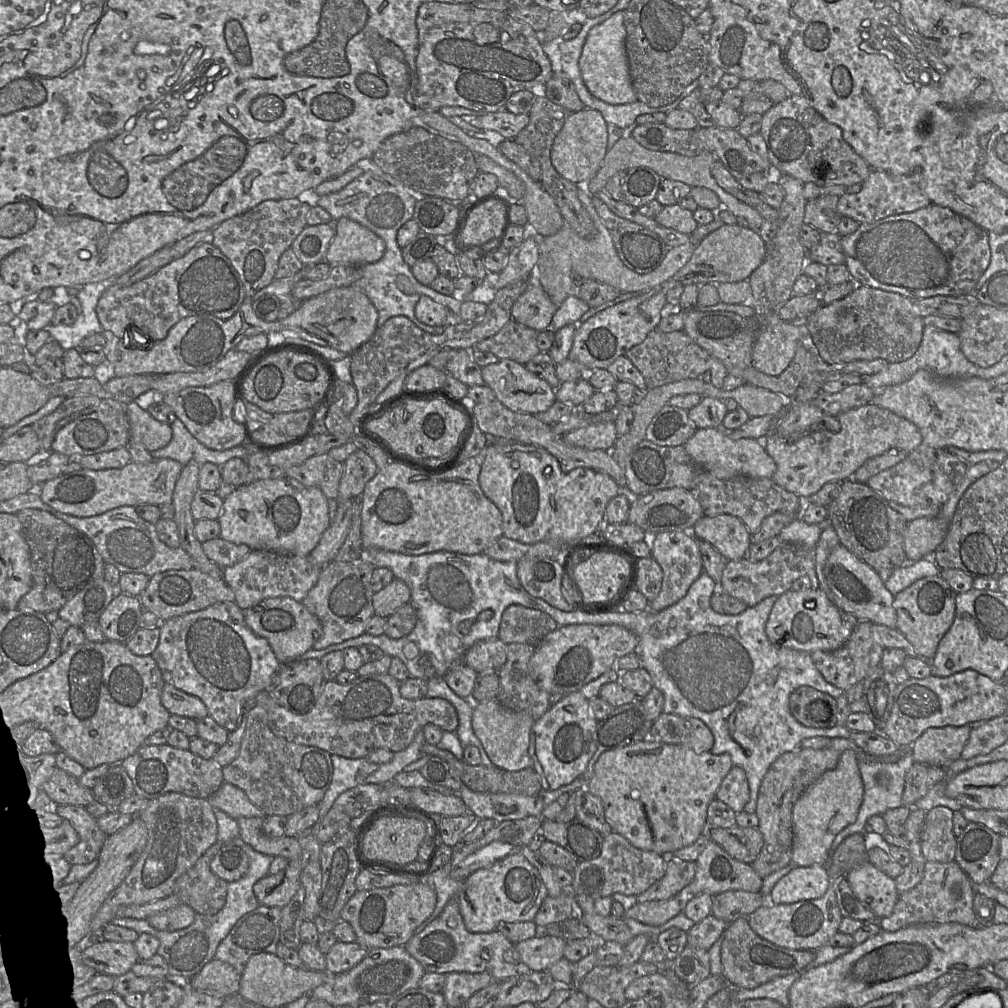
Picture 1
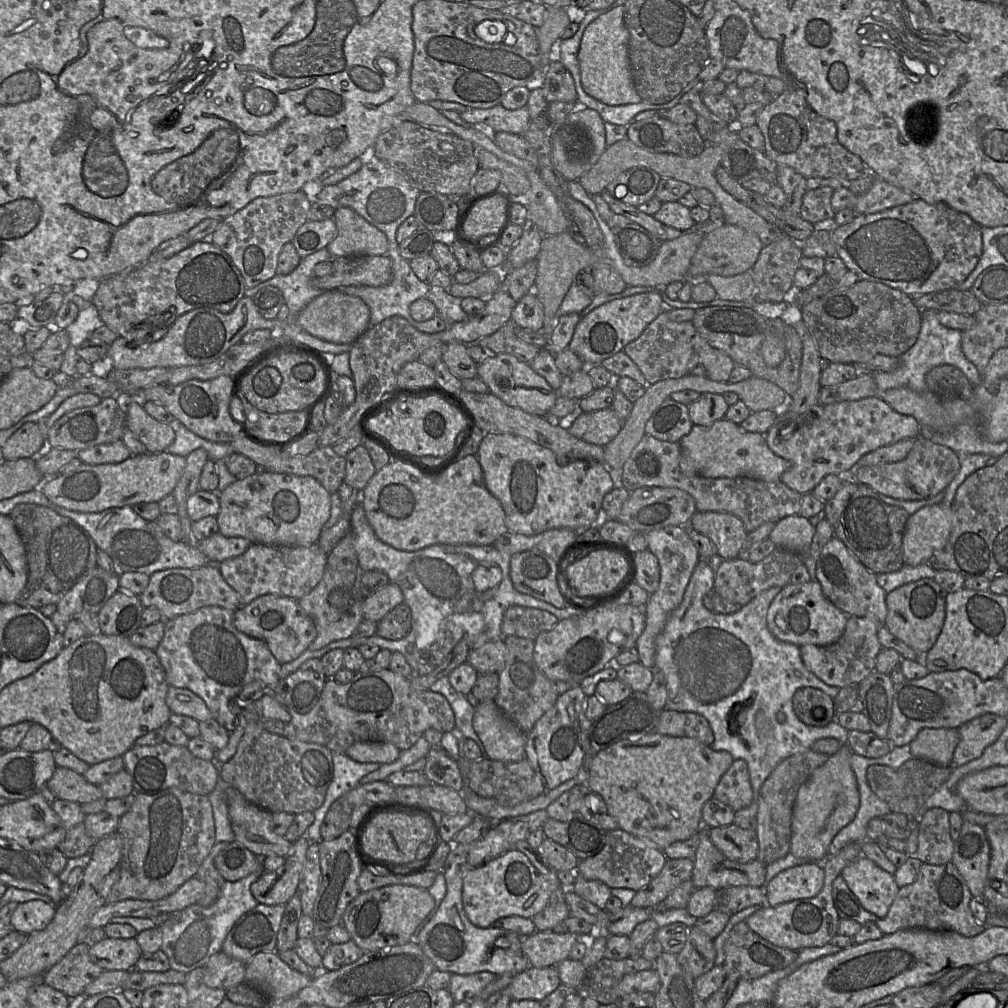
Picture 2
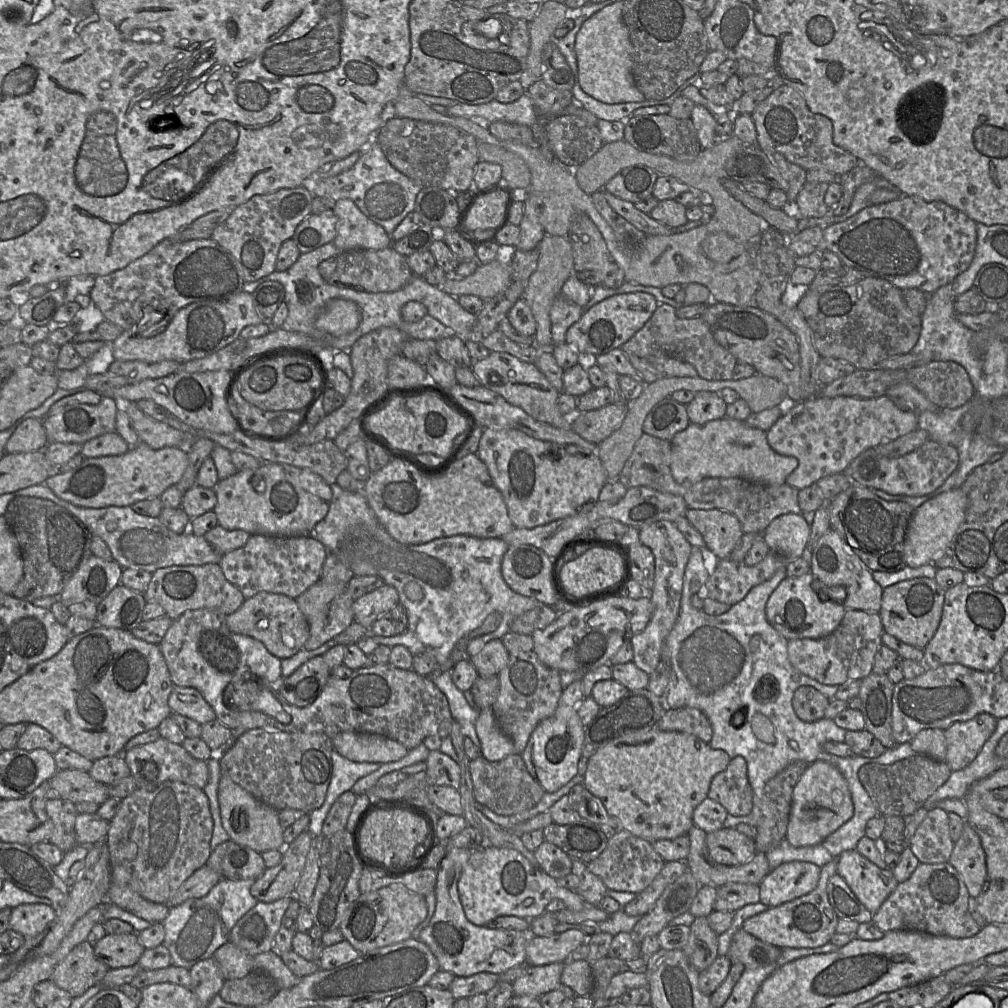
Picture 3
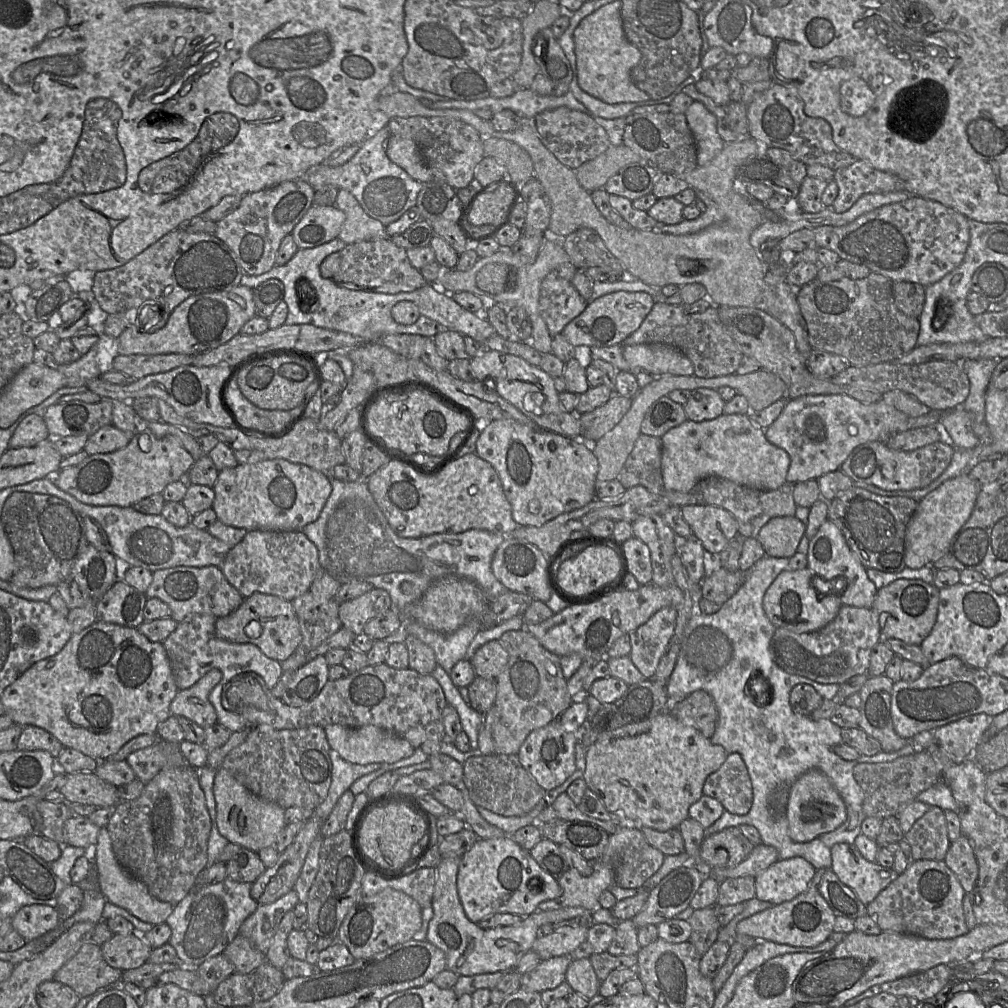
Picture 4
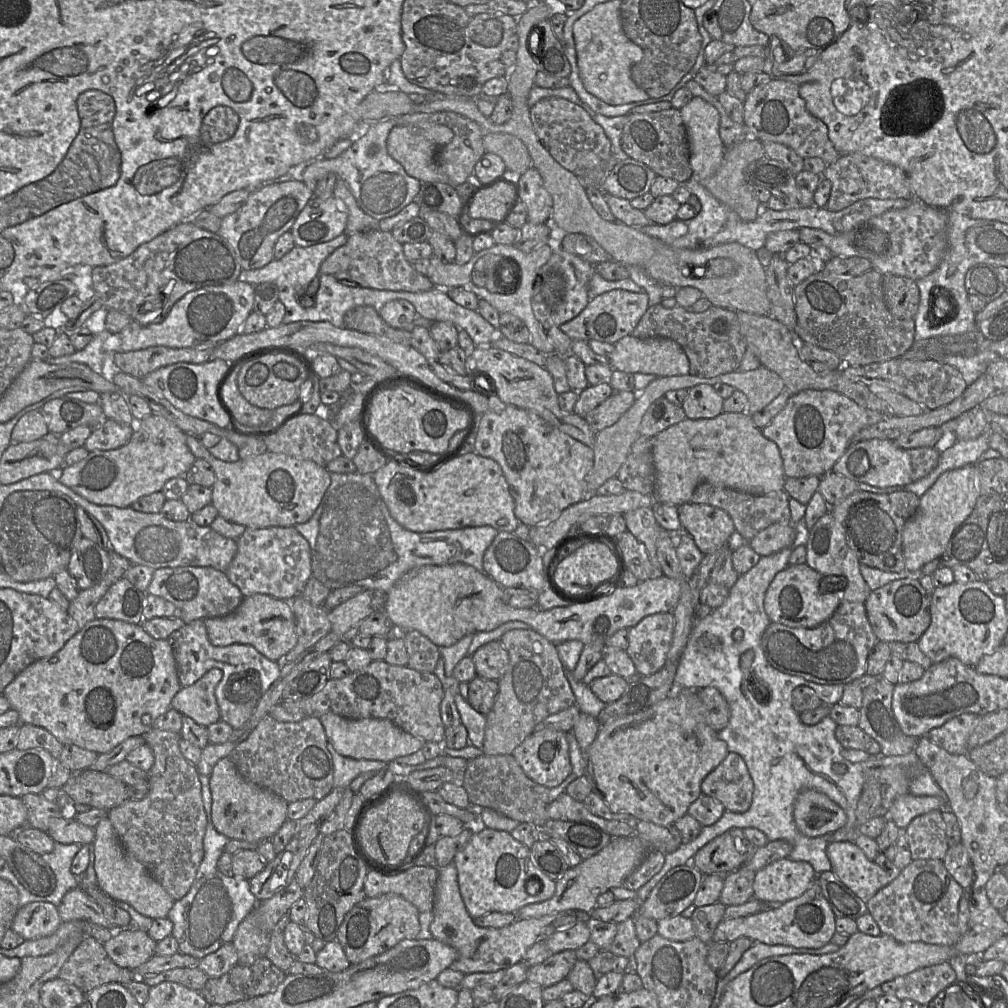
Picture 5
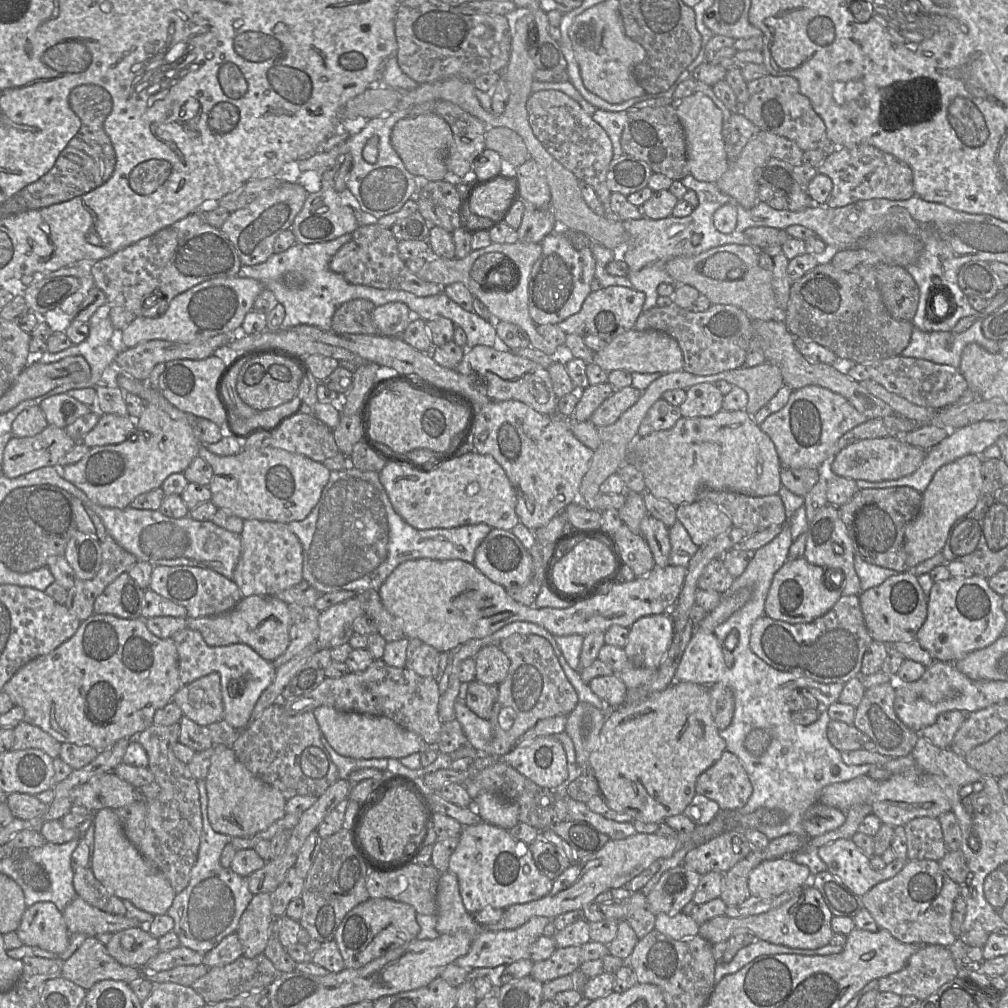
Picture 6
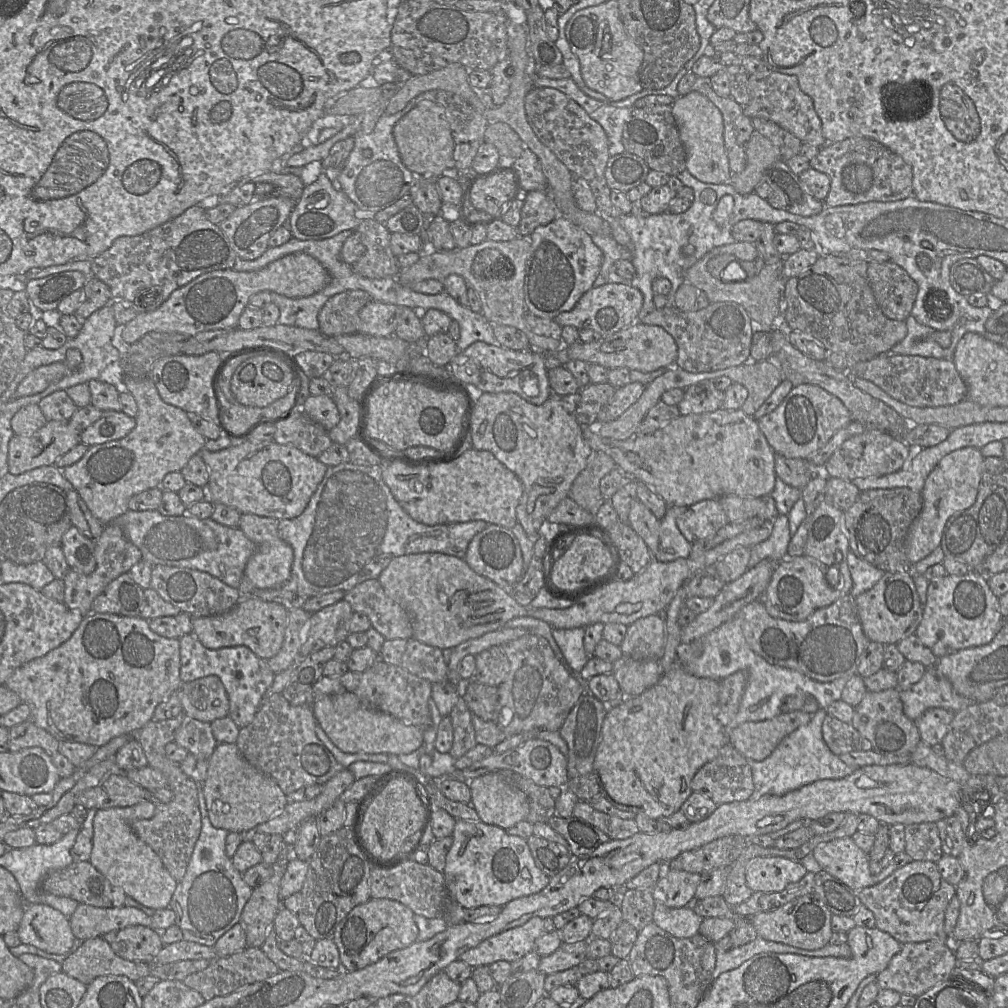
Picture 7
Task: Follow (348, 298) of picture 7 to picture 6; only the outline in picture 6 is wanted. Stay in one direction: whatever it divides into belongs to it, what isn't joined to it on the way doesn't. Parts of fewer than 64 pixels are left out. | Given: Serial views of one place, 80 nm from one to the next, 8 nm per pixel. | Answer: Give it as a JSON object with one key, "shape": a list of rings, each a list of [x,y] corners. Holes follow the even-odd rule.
{"shape":[[[354,299],[341,304],[335,311],[331,329],[338,333],[378,335],[373,320],[376,306],[366,299]]]}

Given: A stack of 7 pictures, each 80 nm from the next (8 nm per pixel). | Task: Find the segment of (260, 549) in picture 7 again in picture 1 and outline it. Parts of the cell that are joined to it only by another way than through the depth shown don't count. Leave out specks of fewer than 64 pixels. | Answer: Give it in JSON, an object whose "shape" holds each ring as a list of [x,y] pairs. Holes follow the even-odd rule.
{"shape":[[[252,550],[236,564],[223,568],[222,578],[233,591],[237,606],[246,610],[268,598],[290,597],[301,602],[316,584],[321,570],[312,566],[307,557]]]}

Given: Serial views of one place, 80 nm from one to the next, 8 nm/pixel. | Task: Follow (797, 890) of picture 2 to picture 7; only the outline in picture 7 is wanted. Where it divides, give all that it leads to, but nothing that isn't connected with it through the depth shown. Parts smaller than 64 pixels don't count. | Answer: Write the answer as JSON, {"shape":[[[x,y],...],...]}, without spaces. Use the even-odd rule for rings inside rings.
{"shape":[[[755,857],[745,868],[747,886],[753,892],[779,892],[807,873],[800,861],[784,857]]]}

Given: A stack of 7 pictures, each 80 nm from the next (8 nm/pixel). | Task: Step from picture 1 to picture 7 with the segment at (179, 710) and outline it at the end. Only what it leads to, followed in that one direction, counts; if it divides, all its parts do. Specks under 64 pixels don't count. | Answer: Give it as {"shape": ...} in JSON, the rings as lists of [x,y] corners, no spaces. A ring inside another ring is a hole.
{"shape":[[[216,675],[182,682],[177,693],[184,713],[191,718],[211,723],[229,714],[226,690]]]}

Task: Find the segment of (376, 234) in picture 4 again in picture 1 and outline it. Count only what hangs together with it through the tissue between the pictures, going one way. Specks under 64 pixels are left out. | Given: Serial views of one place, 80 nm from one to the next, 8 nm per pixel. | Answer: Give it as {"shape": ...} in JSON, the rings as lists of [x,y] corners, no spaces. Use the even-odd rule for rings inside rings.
{"shape":[[[342,217],[335,223],[335,235],[325,261],[337,265],[366,265],[379,261],[386,250],[384,240],[367,227]]]}

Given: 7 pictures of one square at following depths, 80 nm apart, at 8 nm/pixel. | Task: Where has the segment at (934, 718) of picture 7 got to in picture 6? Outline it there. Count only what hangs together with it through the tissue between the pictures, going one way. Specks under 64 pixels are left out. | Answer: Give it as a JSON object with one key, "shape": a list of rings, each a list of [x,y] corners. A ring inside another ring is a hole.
{"shape":[[[958,710],[942,713],[933,725],[922,729],[921,736],[937,747],[950,749],[956,732],[966,720],[968,714],[970,713]]]}

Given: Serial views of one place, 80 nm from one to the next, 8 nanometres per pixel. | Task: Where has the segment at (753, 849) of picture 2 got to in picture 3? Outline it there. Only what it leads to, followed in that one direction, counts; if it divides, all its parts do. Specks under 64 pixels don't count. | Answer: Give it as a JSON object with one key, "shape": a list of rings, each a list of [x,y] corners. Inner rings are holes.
{"shape":[[[721,828],[706,834],[706,846],[711,859],[719,864],[727,866],[740,866],[748,862],[756,851],[755,839],[752,839],[736,828]]]}

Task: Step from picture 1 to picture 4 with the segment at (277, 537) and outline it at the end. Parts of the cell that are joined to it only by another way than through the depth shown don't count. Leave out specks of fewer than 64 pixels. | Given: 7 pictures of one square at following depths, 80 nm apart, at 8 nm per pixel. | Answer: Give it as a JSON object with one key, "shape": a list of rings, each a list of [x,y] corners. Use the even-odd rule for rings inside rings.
{"shape":[[[280,458],[223,469],[218,472],[212,488],[215,495],[211,508],[223,524],[245,530],[271,531],[302,531],[303,527],[319,518],[332,491],[330,479],[326,474]]]}

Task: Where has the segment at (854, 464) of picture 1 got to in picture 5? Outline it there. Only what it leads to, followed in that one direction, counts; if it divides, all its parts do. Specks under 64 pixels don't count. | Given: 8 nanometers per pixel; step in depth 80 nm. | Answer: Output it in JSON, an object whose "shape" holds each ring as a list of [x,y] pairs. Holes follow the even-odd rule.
{"shape":[[[804,390],[792,395],[784,409],[761,432],[778,446],[787,478],[821,477],[832,471],[860,430],[888,415],[893,414],[863,408],[832,390]]]}

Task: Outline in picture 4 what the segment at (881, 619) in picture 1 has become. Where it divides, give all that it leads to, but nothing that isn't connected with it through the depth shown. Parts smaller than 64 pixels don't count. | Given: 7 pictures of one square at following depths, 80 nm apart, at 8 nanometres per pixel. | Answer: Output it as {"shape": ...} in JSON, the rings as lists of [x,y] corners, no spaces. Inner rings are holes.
{"shape":[[[829,519],[820,526],[815,536],[809,541],[807,567],[816,575],[812,580],[813,587],[816,586],[824,591],[827,589],[824,585],[828,585],[831,589],[831,587],[836,585],[837,582],[835,581],[839,580],[836,579],[837,577],[844,577],[846,579],[846,588],[841,598],[842,605],[872,608],[878,588],[867,576],[867,568],[861,564],[850,550],[842,532]],[[823,581],[826,581],[824,585],[822,584]]]}

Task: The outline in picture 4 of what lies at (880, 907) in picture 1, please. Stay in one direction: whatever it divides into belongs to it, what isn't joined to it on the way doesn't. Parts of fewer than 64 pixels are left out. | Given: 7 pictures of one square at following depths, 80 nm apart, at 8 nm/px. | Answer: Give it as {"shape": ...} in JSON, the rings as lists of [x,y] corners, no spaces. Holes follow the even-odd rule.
{"shape":[[[835,844],[830,851],[830,869],[866,905],[899,875],[893,868],[866,860],[854,844]]]}

